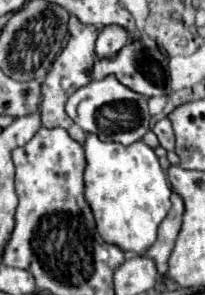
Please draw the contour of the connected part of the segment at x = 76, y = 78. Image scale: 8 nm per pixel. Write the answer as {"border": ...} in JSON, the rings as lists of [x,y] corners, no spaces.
{"border":[[[70,16],[70,20],[68,20],[68,34],[70,34],[70,40],[68,40],[66,48],[58,54],[58,58],[54,60],[50,72],[46,74],[46,80],[42,82],[42,106],[40,106],[40,114],[42,114],[42,126],[44,128],[60,126],[60,128],[64,128],[70,134],[72,140],[76,140],[78,144],[84,144],[86,132],[80,130],[80,128],[70,128],[70,126],[74,126],[74,122],[66,116],[64,104],[66,104],[70,94],[74,94],[80,86],[86,86],[92,80],[90,74],[92,74],[92,64],[94,64],[94,58],[96,58],[94,42],[98,38],[98,28],[80,22],[76,16]]]}

